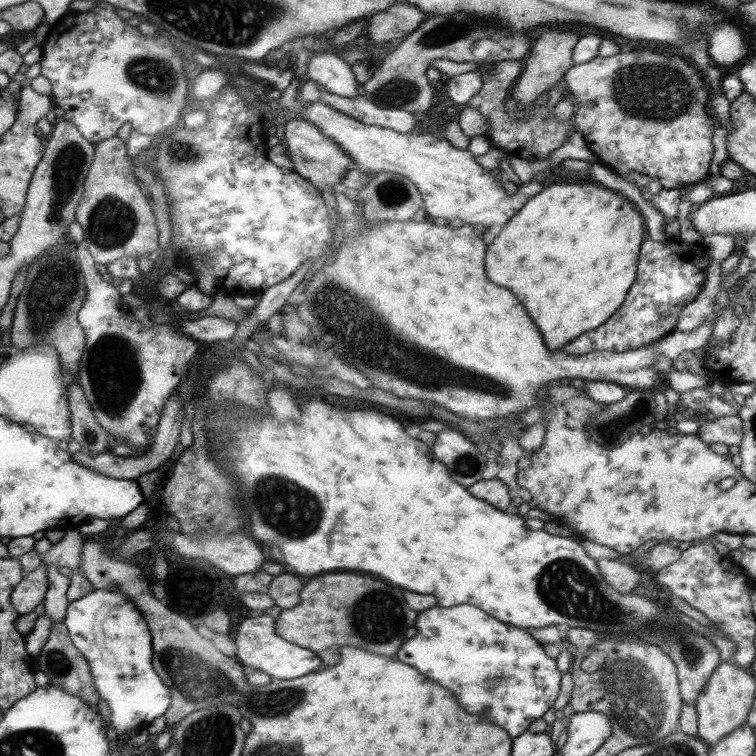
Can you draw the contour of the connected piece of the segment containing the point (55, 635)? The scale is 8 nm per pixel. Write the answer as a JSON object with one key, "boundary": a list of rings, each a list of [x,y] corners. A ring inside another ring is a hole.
{"boundary":[[[63,622],[52,624],[48,639],[35,663],[37,669],[48,676],[50,685],[58,686],[58,688],[62,688],[62,690],[66,690],[66,692],[70,692],[74,696],[82,696],[80,700],[86,702],[94,710],[98,710],[97,704],[100,698],[98,698],[97,690],[92,680],[90,666],[88,666],[84,656],[74,646],[67,626]]]}

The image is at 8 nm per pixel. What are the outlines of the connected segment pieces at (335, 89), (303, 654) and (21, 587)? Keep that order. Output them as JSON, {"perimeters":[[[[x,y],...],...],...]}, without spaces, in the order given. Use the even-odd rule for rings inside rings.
{"perimeters":[[[[314,53],[307,63],[307,79],[321,84],[332,94],[355,98],[361,92],[350,65],[336,54]]],[[[256,613],[255,616],[247,617],[237,626],[233,638],[237,646],[236,660],[247,670],[258,670],[268,674],[272,679],[292,680],[301,678],[316,668],[322,668],[320,658],[310,651],[297,644],[284,640],[275,631],[275,618],[271,615]]],[[[41,565],[30,574],[24,575],[12,591],[11,603],[19,615],[32,612],[40,602],[44,602],[48,590],[47,565]]]]}

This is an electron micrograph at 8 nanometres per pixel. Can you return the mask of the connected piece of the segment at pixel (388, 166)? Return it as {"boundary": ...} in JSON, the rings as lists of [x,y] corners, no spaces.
{"boundary":[[[294,84],[274,94],[273,105],[278,110],[287,109],[313,122],[320,132],[331,138],[353,160],[354,167],[364,173],[376,176],[388,172],[408,178],[420,192],[427,219],[432,221],[445,222],[459,218],[466,225],[502,226],[518,212],[518,208],[522,208],[522,204],[526,204],[526,200],[543,190],[539,182],[533,181],[513,186],[514,193],[510,193],[509,185],[503,183],[500,166],[494,170],[484,169],[468,149],[454,148],[448,139],[444,140],[438,134],[416,133],[416,136],[407,136],[391,128],[364,124],[335,111],[321,100],[307,103],[300,98],[299,89]]]}

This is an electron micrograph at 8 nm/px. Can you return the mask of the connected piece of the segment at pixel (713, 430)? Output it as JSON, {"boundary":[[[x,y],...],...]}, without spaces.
{"boundary":[[[738,415],[715,417],[701,428],[702,437],[709,443],[720,442],[726,446],[736,446],[743,437],[743,422]]]}

